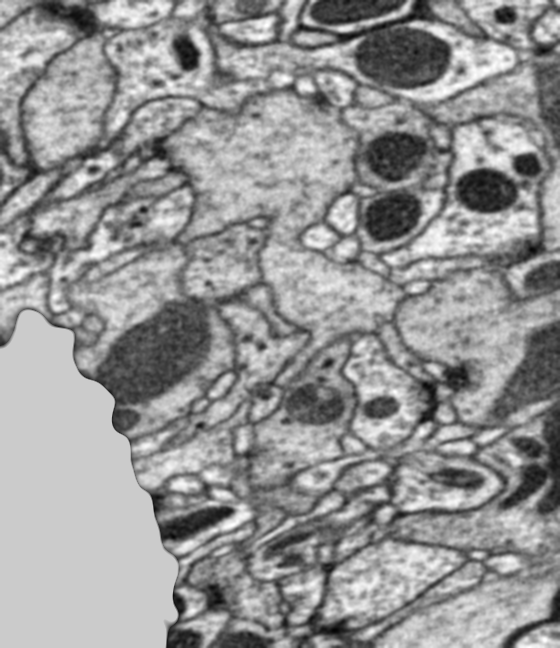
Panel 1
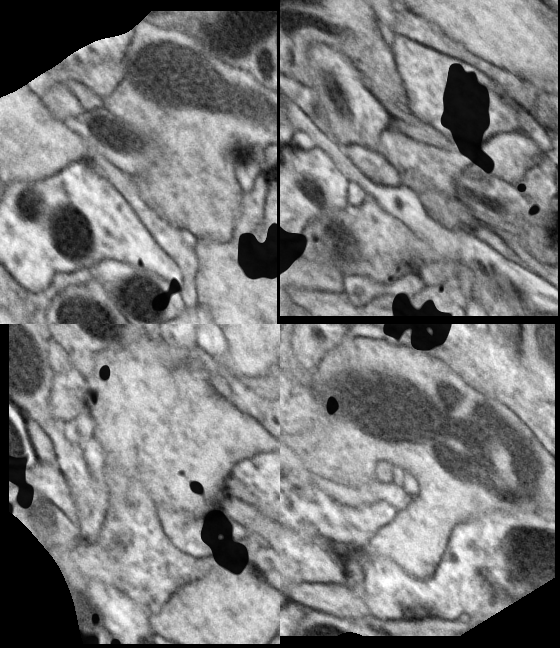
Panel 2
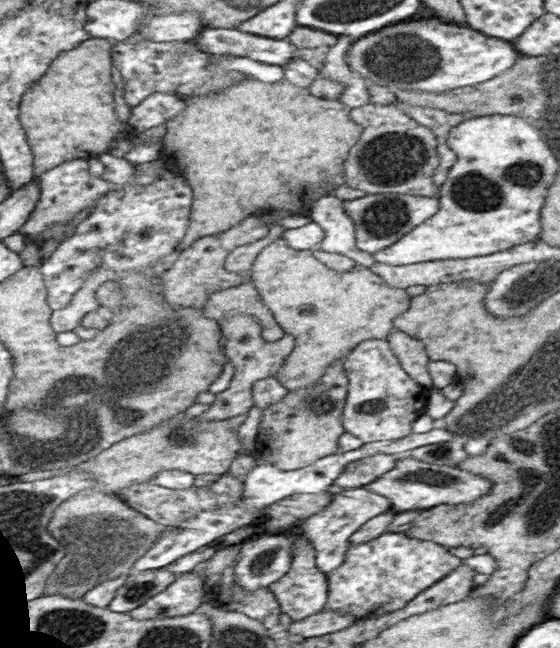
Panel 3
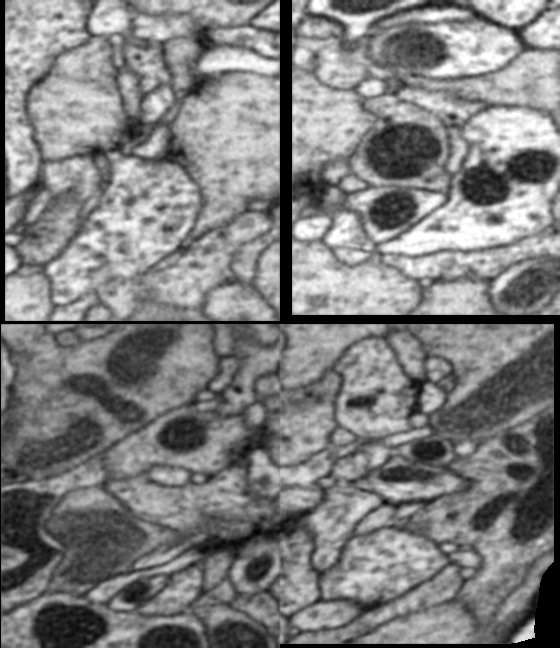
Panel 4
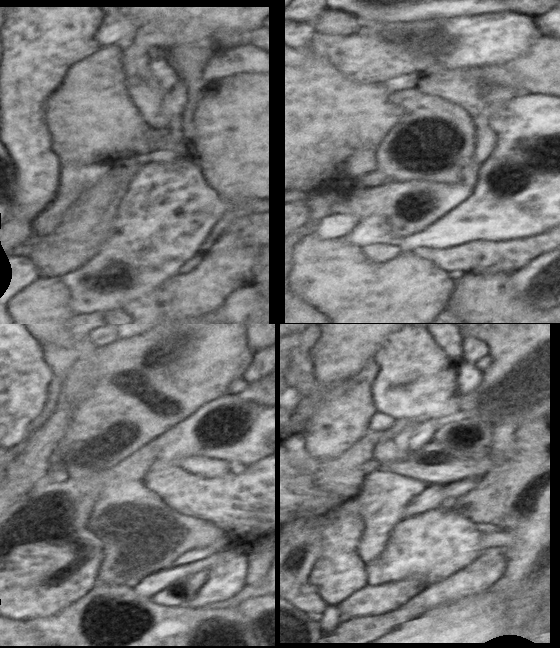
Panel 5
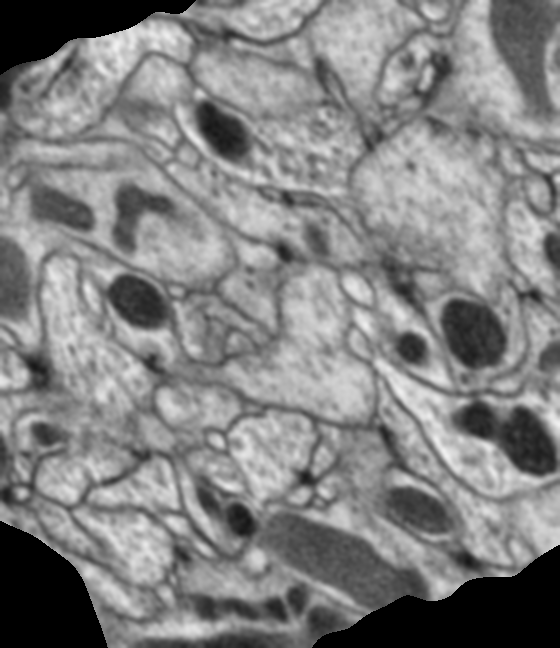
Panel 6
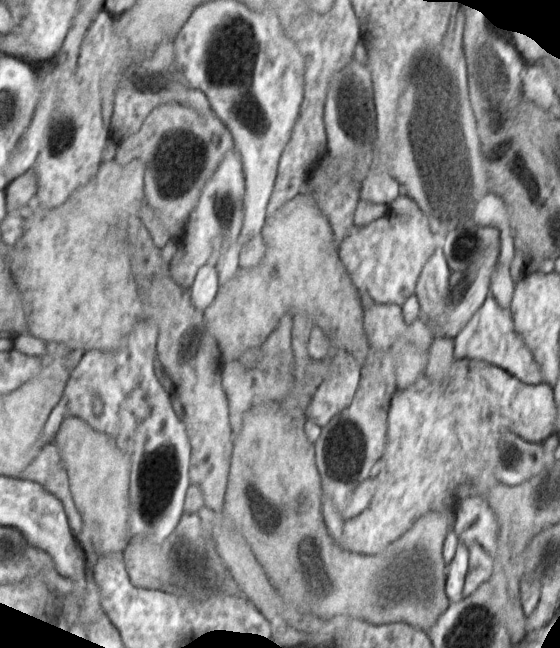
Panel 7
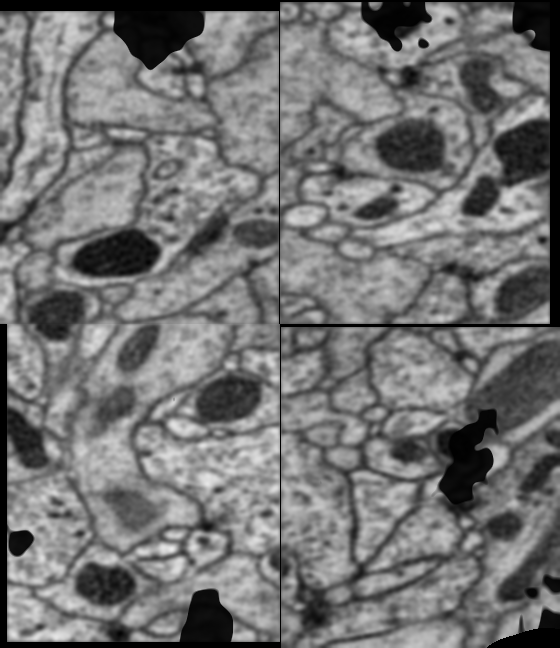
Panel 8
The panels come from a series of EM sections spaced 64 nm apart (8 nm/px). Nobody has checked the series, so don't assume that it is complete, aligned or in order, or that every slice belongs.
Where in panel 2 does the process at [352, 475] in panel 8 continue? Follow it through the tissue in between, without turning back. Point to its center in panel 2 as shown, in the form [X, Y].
[439, 165]

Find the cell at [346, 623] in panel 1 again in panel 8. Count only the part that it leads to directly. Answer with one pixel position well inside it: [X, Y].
[432, 532]

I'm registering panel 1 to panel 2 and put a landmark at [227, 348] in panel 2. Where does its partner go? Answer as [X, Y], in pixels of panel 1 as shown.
[295, 245]

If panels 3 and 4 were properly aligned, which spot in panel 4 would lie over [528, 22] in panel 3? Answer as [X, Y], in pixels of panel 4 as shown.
[539, 13]

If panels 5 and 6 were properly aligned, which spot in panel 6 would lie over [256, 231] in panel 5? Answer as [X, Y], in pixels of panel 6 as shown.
[333, 236]

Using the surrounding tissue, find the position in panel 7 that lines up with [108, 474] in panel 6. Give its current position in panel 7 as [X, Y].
[502, 378]

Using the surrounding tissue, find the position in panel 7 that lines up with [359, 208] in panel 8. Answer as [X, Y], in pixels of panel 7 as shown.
[217, 236]

